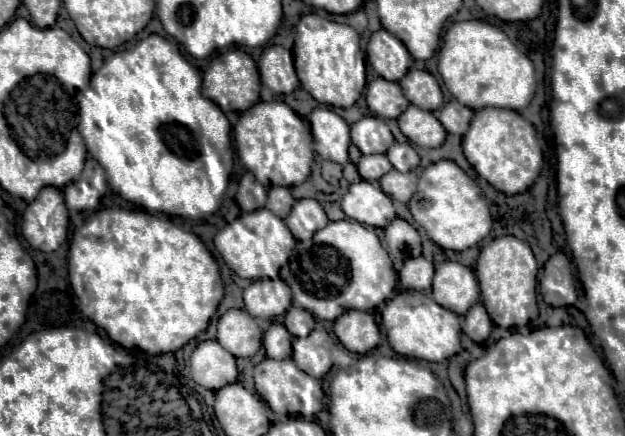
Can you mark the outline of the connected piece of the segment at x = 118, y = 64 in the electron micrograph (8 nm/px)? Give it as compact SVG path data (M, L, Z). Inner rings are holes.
M152 34L135 48L112 54L104 66L92 74L90 89L76 94L78 132L84 138L88 156L104 168L106 180L116 194L142 206L150 214L164 212L170 216L202 220L218 210L228 187L233 172L232 127L224 112L200 94L200 84L200 72L176 50L176 46L166 38Z

